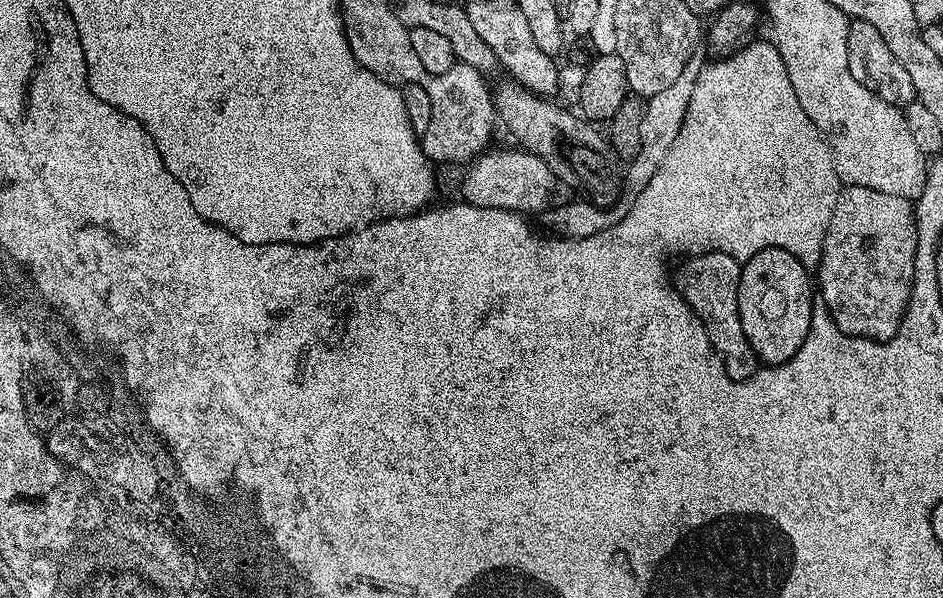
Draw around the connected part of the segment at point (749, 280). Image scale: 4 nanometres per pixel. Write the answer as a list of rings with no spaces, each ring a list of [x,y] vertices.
[[[767,248],[754,254],[754,258],[743,261],[738,286],[738,310],[742,320],[742,330],[750,346],[756,351],[757,361],[775,366],[786,363],[790,358],[794,358],[794,354],[798,354],[802,342],[806,342],[808,331],[813,328],[813,303],[814,284],[810,279],[809,269],[801,260],[794,258],[794,254],[777,248]]]

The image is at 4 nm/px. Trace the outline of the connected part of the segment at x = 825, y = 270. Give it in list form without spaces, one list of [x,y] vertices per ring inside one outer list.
[[[853,184],[837,191],[814,280],[818,285],[819,299],[832,311],[834,322],[842,331],[851,336],[879,341],[896,335],[900,328],[900,317],[908,306],[908,291],[912,288],[912,271],[916,265],[916,245],[913,201],[894,198],[894,194],[882,194],[882,190],[870,190],[866,186]]]

